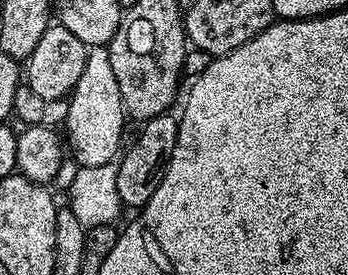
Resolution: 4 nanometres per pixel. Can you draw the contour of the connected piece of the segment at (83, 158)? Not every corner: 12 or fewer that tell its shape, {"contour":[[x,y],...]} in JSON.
{"contour":[[107,46],[91,48],[68,99],[81,167],[122,151],[122,93]]}

